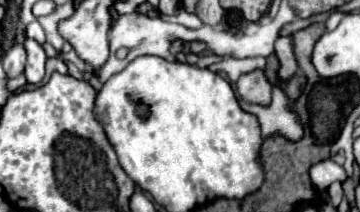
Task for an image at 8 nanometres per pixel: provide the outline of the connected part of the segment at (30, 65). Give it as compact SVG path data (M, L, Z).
M26 39L24 49L28 53L28 61L26 61L26 79L28 83L40 83L44 77L44 63L46 63L46 53L42 49L42 45L38 45L34 39Z

